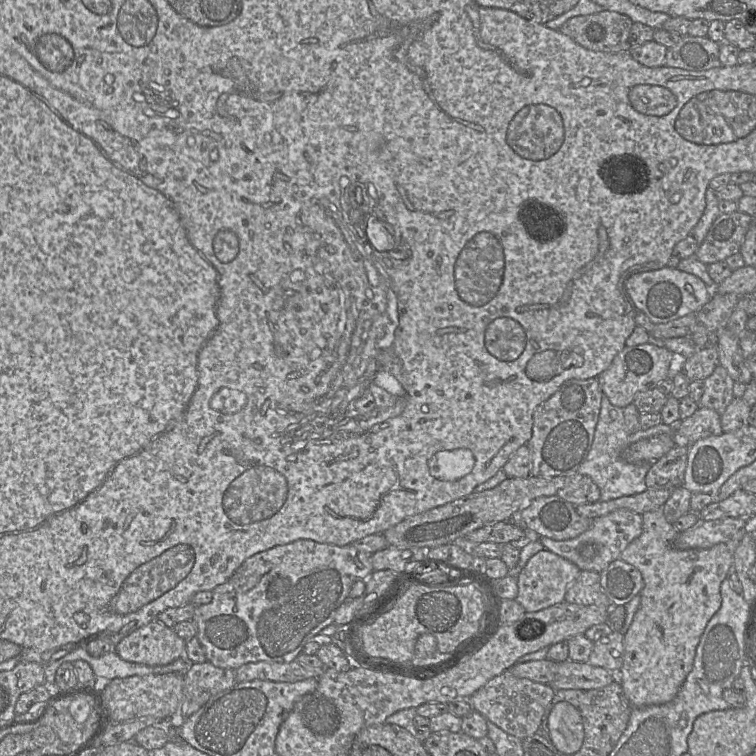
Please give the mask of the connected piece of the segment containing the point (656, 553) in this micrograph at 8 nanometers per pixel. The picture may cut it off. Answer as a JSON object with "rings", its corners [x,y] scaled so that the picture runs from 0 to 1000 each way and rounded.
{"rings":[[[876,672],[849,680],[849,690],[851,702],[848,708],[839,713],[824,728],[819,738],[823,742],[827,742],[841,750],[848,757],[852,769],[852,775],[845,786],[848,790],[845,804],[839,813],[837,821],[831,835],[824,841],[825,870],[823,882],[817,893],[819,902],[831,927],[833,929],[835,934],[840,937],[851,937],[862,933],[876,933],[889,927],[893,923],[909,893],[917,884],[921,858],[926,849],[927,841],[934,831],[934,827],[954,802],[955,791],[952,784],[952,775],[955,769],[962,763],[963,758],[967,755],[967,750],[970,746],[970,733],[966,730],[959,718],[951,718],[940,725],[933,726],[897,728],[890,725],[889,717],[899,704],[897,704],[893,700],[893,697],[881,688]]]}

